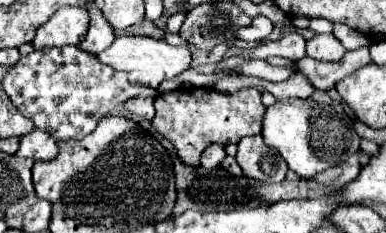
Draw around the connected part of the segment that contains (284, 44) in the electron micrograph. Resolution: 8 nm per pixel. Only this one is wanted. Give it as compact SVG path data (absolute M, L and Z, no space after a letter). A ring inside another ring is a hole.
M288 33L284 35L282 39L278 41L268 41L268 43L262 43L258 47L252 47L252 49L240 49L240 47L230 47L228 49L228 55L242 55L246 59L266 59L270 55L278 55L278 57L286 57L286 59L292 59L292 61L298 61L306 55L304 51L306 47L306 41L302 35L298 33Z

